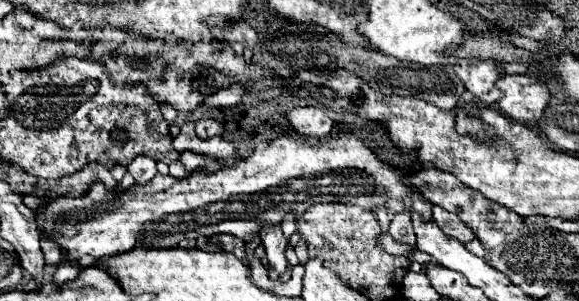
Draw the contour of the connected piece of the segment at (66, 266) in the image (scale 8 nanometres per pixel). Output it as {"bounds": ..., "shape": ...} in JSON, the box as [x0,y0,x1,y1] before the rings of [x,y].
{"bounds":[53,261,81,283],"shape":[[[61,261],[55,275],[53,275],[53,281],[57,283],[65,283],[69,279],[75,279],[79,275],[79,269],[81,265],[79,263],[71,263],[71,261]]]}

